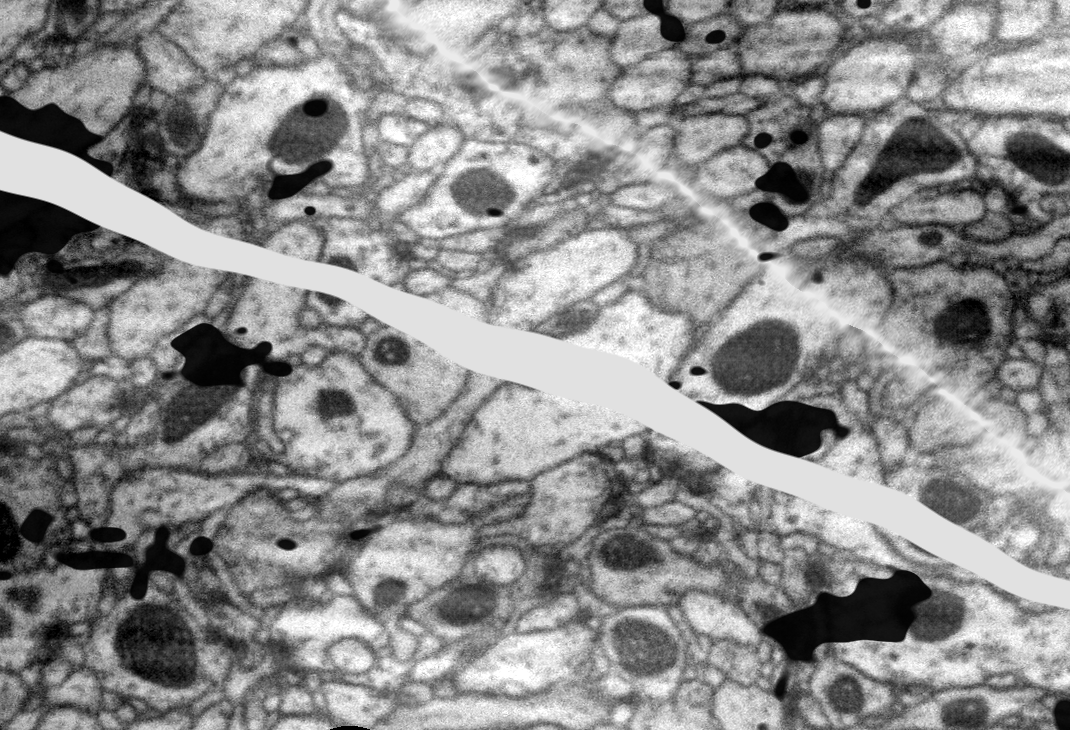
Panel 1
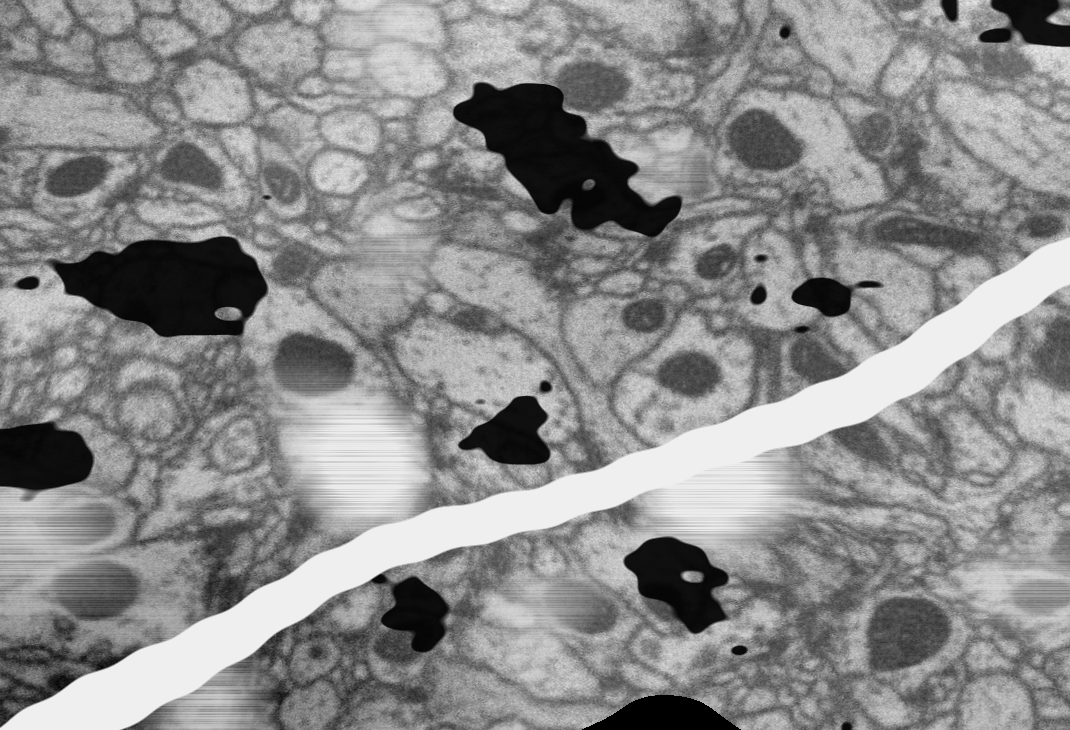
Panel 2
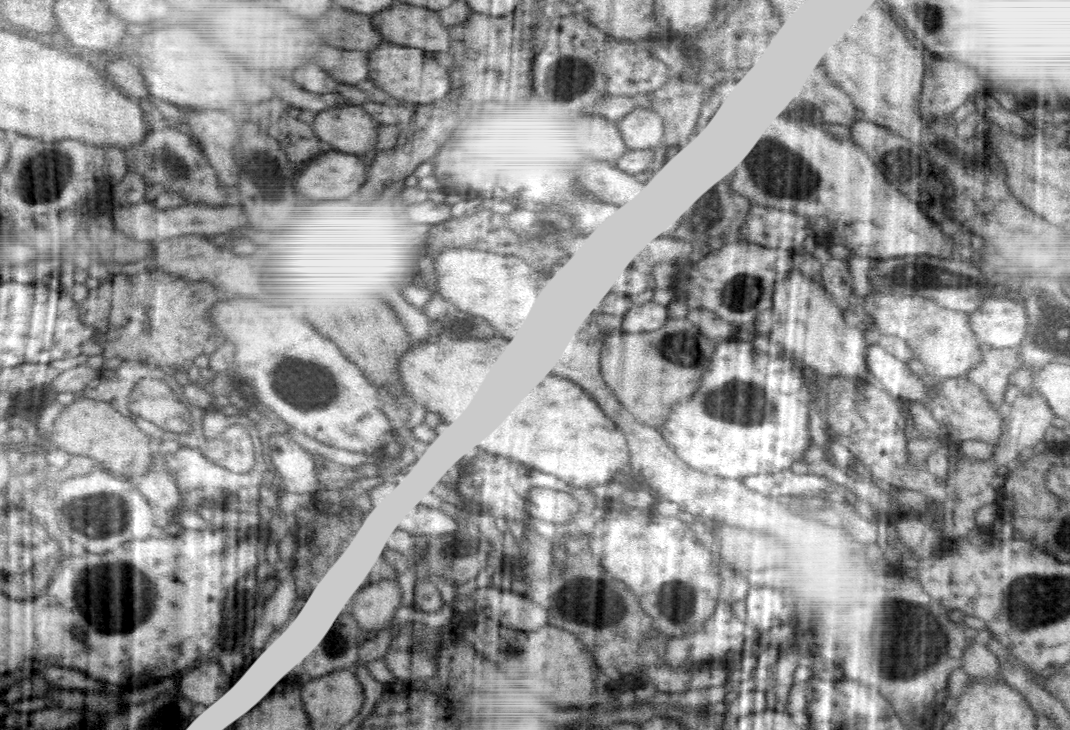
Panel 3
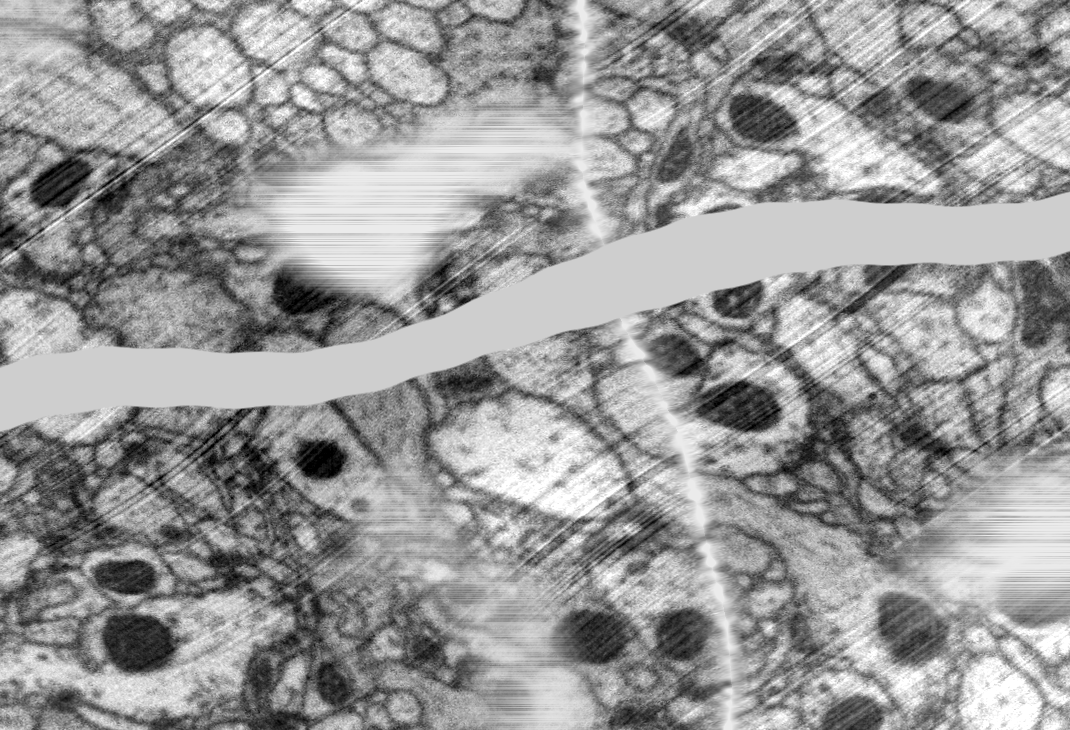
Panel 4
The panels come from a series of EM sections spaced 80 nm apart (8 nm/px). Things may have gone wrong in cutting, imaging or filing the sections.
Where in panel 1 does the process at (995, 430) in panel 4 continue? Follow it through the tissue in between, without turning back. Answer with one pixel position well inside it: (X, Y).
(93, 347)

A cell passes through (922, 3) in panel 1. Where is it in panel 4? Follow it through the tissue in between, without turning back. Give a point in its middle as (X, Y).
(163, 2)

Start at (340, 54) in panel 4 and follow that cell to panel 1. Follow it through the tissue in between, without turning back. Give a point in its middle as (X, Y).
(722, 64)

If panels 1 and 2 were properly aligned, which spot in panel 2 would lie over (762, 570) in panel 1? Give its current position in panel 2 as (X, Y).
(275, 540)

